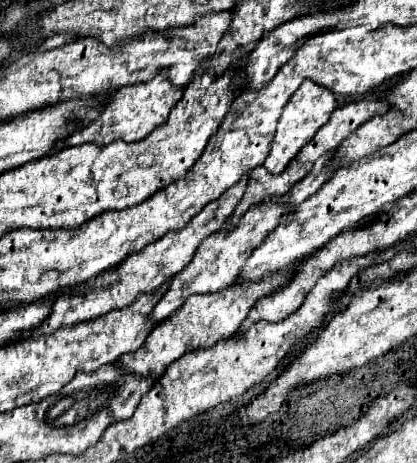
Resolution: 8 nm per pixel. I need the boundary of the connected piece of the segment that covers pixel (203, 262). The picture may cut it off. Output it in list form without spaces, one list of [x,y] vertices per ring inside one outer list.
[[[256,204],[254,208],[250,208],[242,220],[238,222],[238,226],[234,226],[230,232],[214,232],[214,236],[208,236],[206,240],[202,240],[202,244],[198,246],[194,258],[190,260],[190,264],[178,272],[178,276],[172,278],[166,294],[158,300],[154,312],[150,314],[150,320],[164,320],[166,316],[170,316],[176,308],[180,308],[188,296],[192,294],[212,294],[218,290],[224,290],[228,286],[234,284],[238,272],[242,270],[246,258],[250,256],[252,248],[256,248],[264,236],[268,232],[272,232],[284,218],[284,214],[288,214],[290,210],[286,206],[278,206],[278,204]]]

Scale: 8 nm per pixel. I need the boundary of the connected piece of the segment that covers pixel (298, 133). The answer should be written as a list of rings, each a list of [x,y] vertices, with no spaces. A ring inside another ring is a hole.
[[[304,80],[302,86],[292,94],[290,102],[282,110],[282,116],[280,116],[278,128],[276,128],[276,136],[272,142],[272,150],[264,160],[264,168],[272,174],[280,174],[288,166],[288,162],[298,154],[298,150],[304,144],[308,144],[308,140],[312,140],[316,130],[328,122],[328,118],[336,106],[338,106],[336,96],[330,90],[318,86],[312,80]]]

